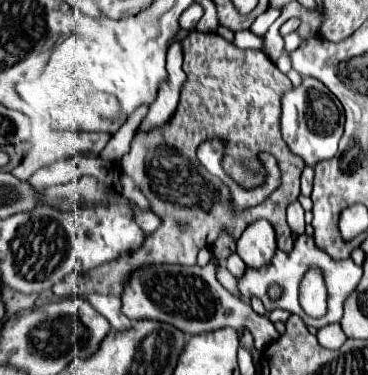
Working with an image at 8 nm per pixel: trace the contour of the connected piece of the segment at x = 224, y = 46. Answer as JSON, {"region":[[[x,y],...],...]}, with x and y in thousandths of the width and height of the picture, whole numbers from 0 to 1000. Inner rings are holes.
{"region":[[[514,88],[497,136],[497,189],[508,216],[492,232],[489,261],[470,312],[427,344],[399,355],[372,344],[351,408],[323,424],[323,451],[361,477],[367,499],[399,525],[410,563],[432,573],[438,605],[394,632],[389,659],[334,680],[318,696],[269,707],[220,739],[231,749],[166,749],[144,765],[149,787],[242,787],[280,781],[329,792],[334,755],[351,723],[410,701],[470,701],[470,707],[530,707],[546,659],[573,659],[595,632],[595,616],[622,616],[639,637],[655,632],[660,611],[693,584],[726,584],[747,605],[753,659],[791,669],[796,621],[774,584],[774,557],[813,525],[813,472],[829,445],[823,424],[791,413],[769,381],[758,349],[764,259],[796,237],[791,216],[720,152],[715,136],[644,131],[628,112],[584,88]],[[579,365],[622,376],[622,424],[671,435],[698,408],[736,408],[764,451],[764,493],[715,541],[633,563],[617,536],[584,536],[584,472],[557,461],[557,445],[535,424],[535,392]]]}

